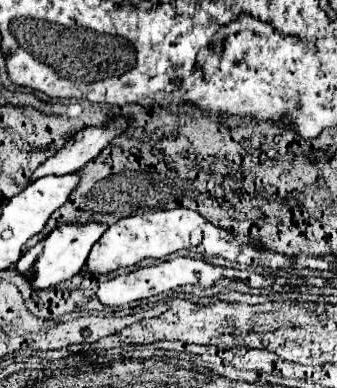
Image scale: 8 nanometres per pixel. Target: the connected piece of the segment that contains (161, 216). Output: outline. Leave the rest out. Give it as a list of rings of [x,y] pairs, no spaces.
[[[173,208],[173,210],[159,210],[151,214],[135,214],[117,220],[111,224],[103,236],[95,242],[87,262],[85,270],[89,274],[107,274],[117,268],[127,268],[135,266],[143,258],[165,258],[173,252],[179,250],[191,250],[197,252],[199,256],[221,256],[231,262],[239,264],[257,264],[257,266],[267,266],[273,270],[283,270],[283,268],[303,268],[307,256],[299,258],[285,258],[281,254],[265,252],[263,248],[253,248],[251,244],[239,244],[233,240],[233,234],[225,228],[219,228],[211,222],[207,222],[201,214],[187,210],[187,208]]]

